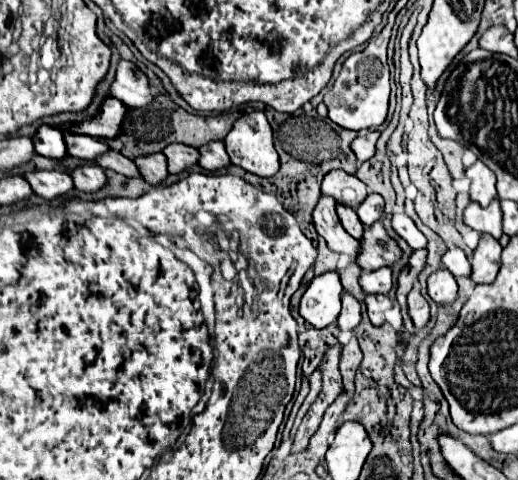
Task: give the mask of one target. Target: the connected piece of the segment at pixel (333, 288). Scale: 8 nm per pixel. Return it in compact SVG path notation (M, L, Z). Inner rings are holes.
M335 270L315 276L301 298L299 314L313 328L325 328L333 324L341 312L341 292L341 278Z

